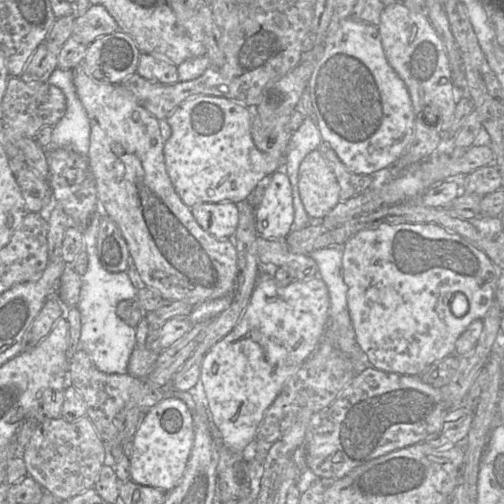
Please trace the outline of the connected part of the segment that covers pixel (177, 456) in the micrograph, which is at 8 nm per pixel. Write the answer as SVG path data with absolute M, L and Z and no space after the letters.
M166 395L150 408L142 418L133 438L134 451L130 458L131 480L137 484L151 486L169 492L181 481L194 443L194 422L187 405L179 398Z

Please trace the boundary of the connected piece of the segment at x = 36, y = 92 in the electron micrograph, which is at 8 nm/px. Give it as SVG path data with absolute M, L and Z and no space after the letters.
M9 77L1 102L1 128L7 140L17 147L21 139L34 139L42 127L53 127L65 111L66 99L59 88L47 82L26 83L20 77Z

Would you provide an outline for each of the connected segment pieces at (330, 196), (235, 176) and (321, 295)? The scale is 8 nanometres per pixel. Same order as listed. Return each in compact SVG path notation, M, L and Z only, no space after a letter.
M319 150L310 152L300 164L298 187L301 201L313 221L321 221L340 201L340 187L336 176Z
M220 97L191 98L176 108L166 119L171 135L164 143L164 160L167 173L181 200L189 207L200 203L239 203L249 199L258 184L278 170L282 170L284 156L274 158L259 151L251 136L254 114L247 107Z
M259 275L250 301L237 325L205 354L200 367L200 385L212 421L220 431L224 444L230 449L237 452L250 449L252 451L265 412L285 383L301 368L321 342L329 323L329 304L327 286L319 276L307 281L294 280L282 287L274 277Z

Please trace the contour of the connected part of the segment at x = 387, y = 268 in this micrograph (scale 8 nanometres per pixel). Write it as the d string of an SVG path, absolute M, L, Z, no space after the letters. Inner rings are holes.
M381 223L375 227L363 229L353 235L343 245L342 271L347 286L347 304L350 319L355 330L356 340L368 358L369 365L378 370L393 372L401 375L420 376L434 362L451 354L455 354L455 343L467 326L475 319L482 319L495 301L497 283L500 276L499 268L481 249L476 247L461 235L447 230L434 223ZM462 292L468 298L467 312L457 317L450 308L449 296Z

